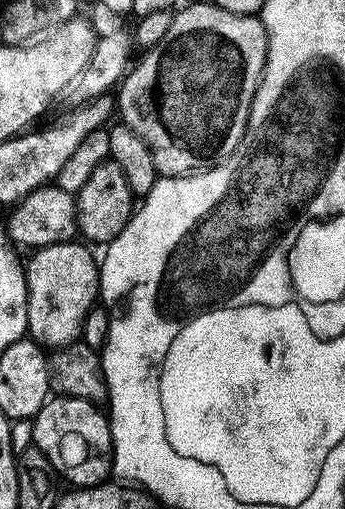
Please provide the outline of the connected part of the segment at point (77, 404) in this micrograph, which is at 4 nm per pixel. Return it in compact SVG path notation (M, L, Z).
M52 395L30 421L31 444L43 451L63 480L73 481L76 487L101 484L112 473L112 427L100 408L95 401Z

